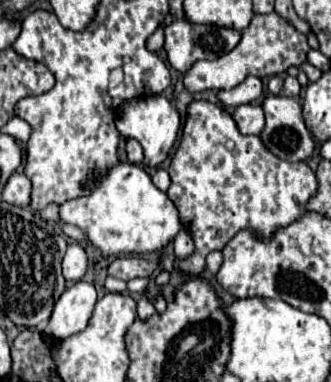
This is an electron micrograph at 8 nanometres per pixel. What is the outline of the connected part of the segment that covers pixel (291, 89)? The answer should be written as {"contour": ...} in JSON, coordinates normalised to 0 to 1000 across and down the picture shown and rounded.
{"contour":[[[867,196],[867,202],[861,202],[861,228],[855,228],[849,243],[855,243],[861,254],[891,254],[891,259],[897,259],[897,254],[903,254],[903,238],[909,238],[903,212],[897,212],[891,202],[873,202],[873,196]]]}

